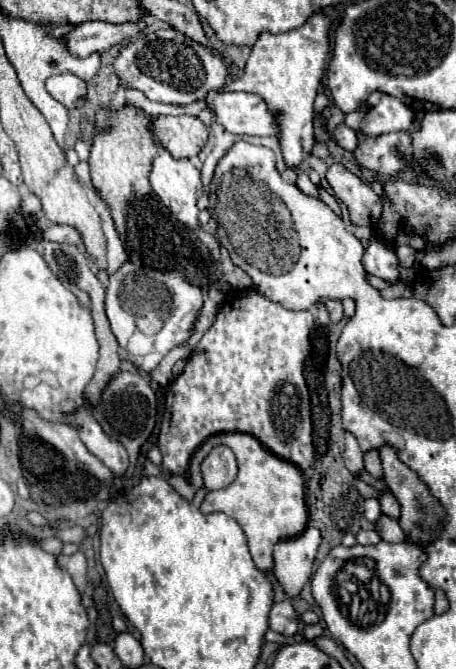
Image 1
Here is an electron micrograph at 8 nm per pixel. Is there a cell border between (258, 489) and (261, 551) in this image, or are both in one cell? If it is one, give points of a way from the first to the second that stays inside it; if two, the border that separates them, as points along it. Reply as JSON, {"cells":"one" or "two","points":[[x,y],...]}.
{"cells":"one","points":[[254,520]]}

